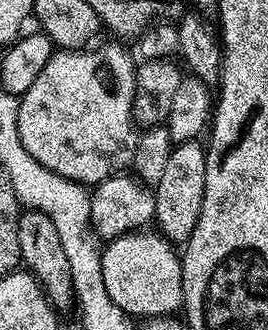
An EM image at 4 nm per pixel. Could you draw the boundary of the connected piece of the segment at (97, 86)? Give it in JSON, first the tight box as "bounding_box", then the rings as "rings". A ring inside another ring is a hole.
{"bounding_box":[18,48,140,187],"rings":[[[94,48],[55,52],[18,102],[18,130],[26,157],[87,187],[129,170],[140,136],[134,119],[135,66],[118,53],[110,57],[108,50]]]}

